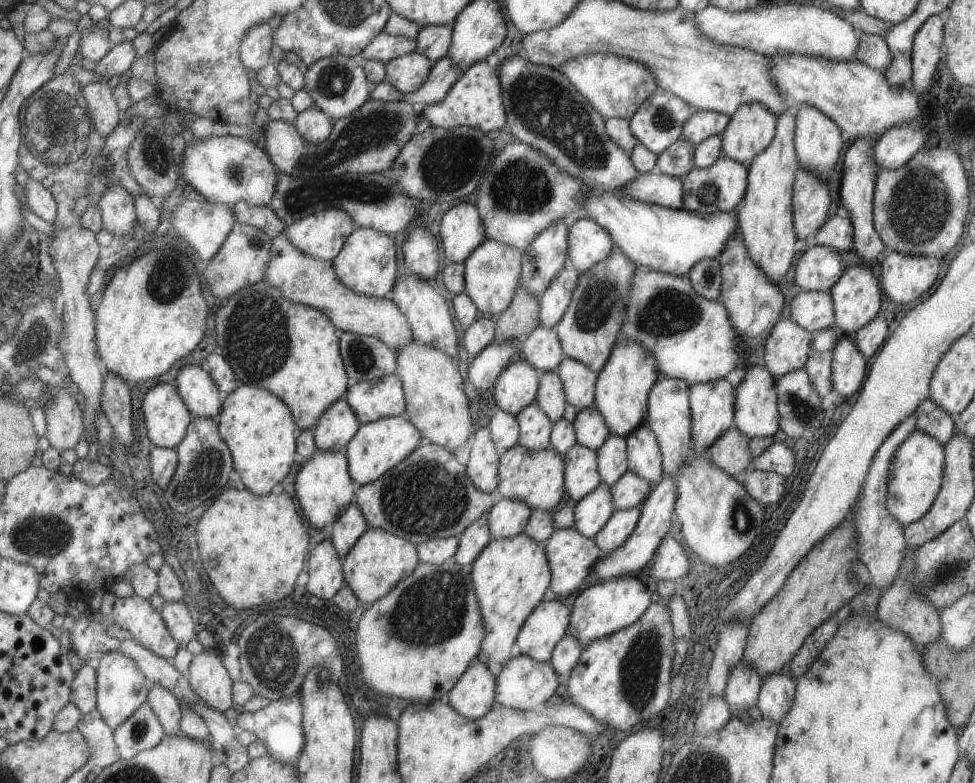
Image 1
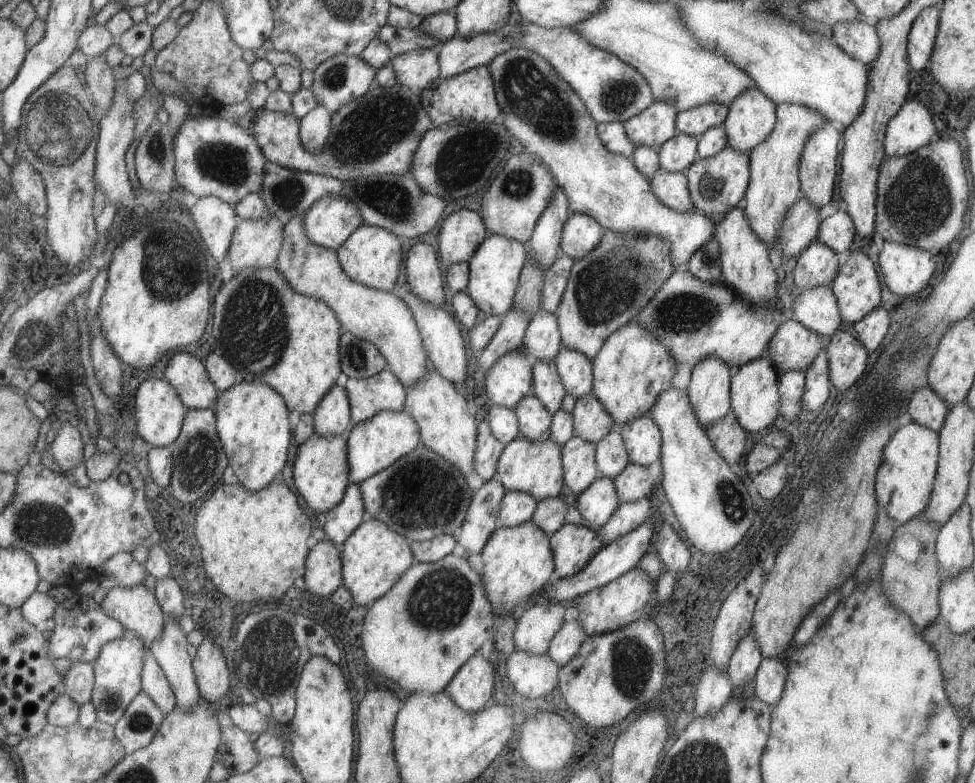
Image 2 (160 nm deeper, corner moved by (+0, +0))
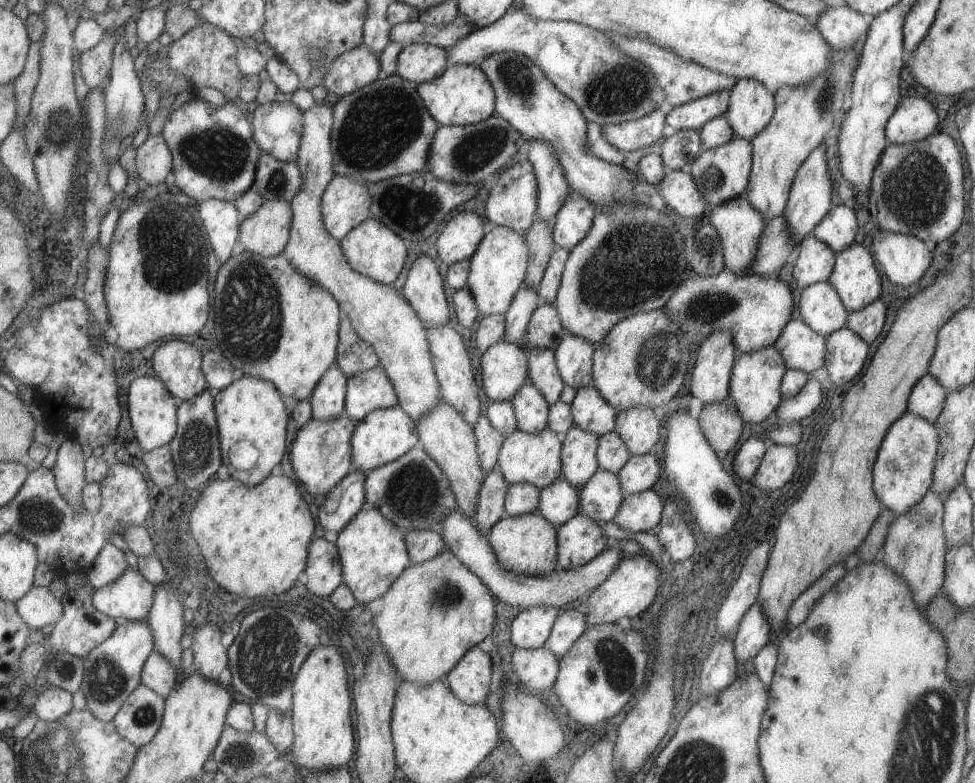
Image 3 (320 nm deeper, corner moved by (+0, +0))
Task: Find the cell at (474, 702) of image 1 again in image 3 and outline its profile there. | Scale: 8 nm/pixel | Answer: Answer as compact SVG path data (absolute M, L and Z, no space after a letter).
M475 645L463 653L442 680L462 703L488 704L491 658Z

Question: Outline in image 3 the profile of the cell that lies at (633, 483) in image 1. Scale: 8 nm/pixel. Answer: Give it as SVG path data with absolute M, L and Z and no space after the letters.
M653 453L630 455L617 473L625 494L643 492L651 488L659 476L659 462Z

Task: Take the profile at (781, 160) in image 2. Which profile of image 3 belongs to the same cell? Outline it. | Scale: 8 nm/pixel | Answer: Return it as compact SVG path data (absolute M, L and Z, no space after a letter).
M854 48L831 49L828 56L828 65L815 75L814 79L794 87L781 87L774 92L774 113L771 120L749 140L752 146L752 159L744 197L768 221L779 218L799 165L813 149L823 143L823 136L833 124L833 116L845 109L848 104L850 98L848 83L858 65L860 52L858 53Z

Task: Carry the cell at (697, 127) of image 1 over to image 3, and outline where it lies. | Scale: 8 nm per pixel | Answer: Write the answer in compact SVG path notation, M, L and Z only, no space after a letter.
M715 91L694 98L686 103L665 109L664 121L675 131L697 129L711 118L723 115L727 110L728 92Z

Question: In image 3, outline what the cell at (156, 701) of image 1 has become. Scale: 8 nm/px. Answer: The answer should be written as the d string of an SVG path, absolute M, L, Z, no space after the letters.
M155 650L151 651L142 666L140 683L165 698L175 684L175 679L176 668L170 660Z

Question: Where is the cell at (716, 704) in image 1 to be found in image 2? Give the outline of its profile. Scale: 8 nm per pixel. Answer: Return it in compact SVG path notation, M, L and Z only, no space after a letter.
M711 664L699 677L695 688L695 706L691 706L692 716L712 715L722 707L733 692L728 672Z

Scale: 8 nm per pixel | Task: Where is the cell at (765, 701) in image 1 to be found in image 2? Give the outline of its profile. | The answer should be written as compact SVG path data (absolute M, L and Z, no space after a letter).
M762 657L753 680L753 696L772 708L781 698L786 674L786 664L782 658Z

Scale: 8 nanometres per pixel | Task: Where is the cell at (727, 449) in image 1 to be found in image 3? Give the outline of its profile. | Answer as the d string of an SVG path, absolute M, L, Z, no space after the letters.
M729 395L723 400L702 404L697 422L701 434L720 456L735 446L744 424L735 401Z

